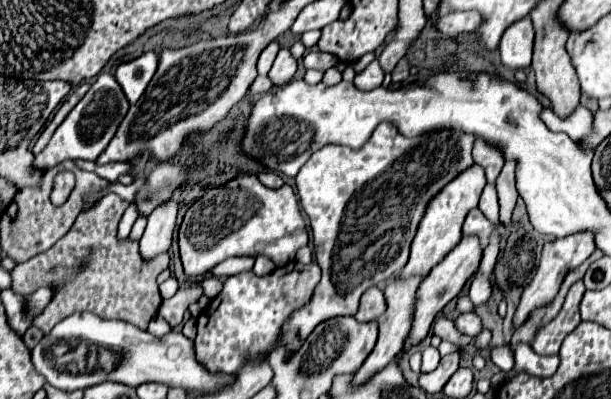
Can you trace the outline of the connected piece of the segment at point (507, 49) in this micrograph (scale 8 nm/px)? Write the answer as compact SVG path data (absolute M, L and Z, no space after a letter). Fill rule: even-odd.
M523 17L521 21L509 25L509 29L503 33L499 49L501 59L509 69L523 69L531 65L533 35L535 33L529 17Z

